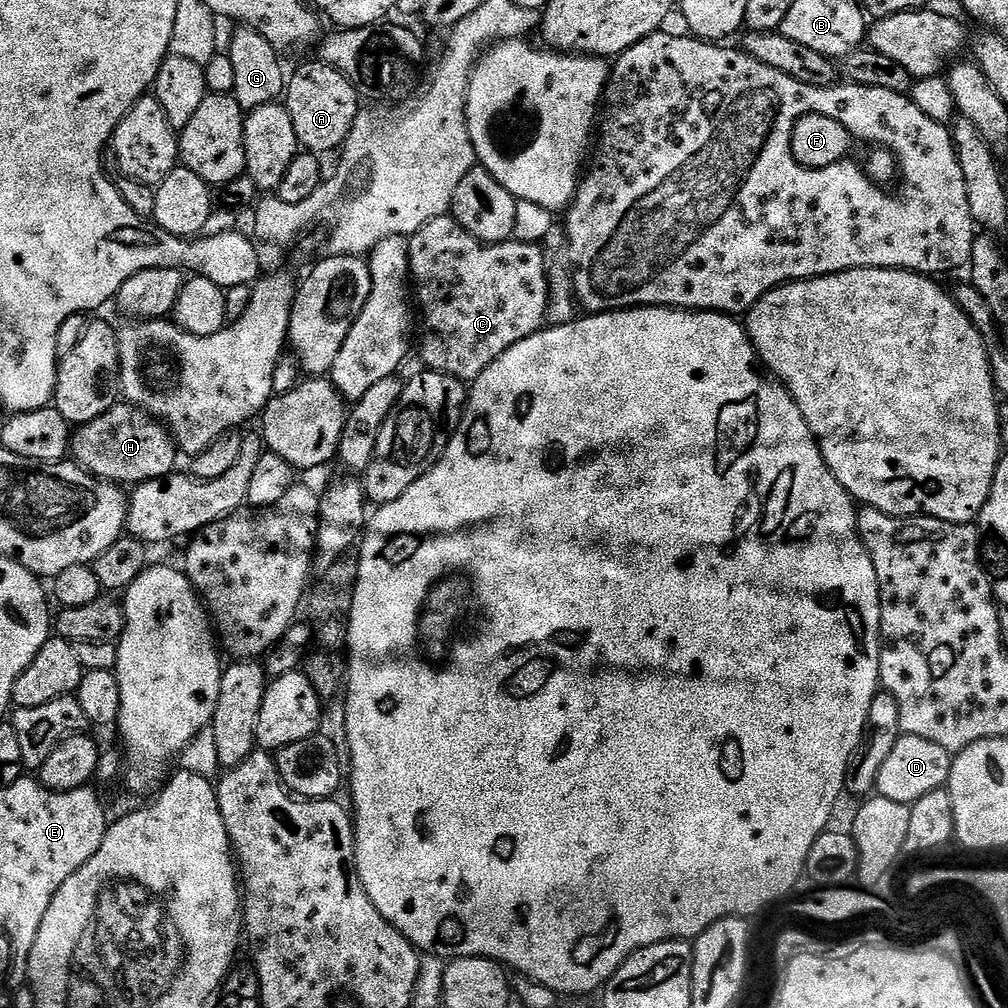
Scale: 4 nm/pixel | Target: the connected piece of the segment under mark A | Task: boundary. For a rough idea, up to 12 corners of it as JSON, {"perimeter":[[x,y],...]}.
{"perimeter":[[323,62],[286,84],[297,145],[343,149],[362,100]]}

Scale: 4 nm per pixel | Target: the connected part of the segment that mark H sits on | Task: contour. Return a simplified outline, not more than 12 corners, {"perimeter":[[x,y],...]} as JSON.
{"perimeter":[[117,402],[81,424],[70,456],[91,476],[135,486],[173,475],[176,441]]}

